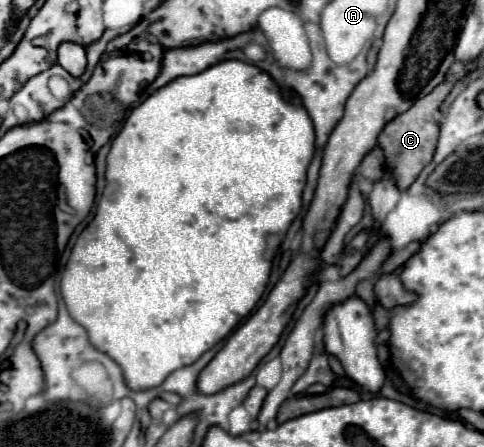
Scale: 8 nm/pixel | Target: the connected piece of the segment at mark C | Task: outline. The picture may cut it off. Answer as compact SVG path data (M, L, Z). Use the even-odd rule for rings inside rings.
M453 63L451 69L449 69L449 81L437 85L427 97L423 97L421 101L417 101L411 109L407 109L405 113L397 115L395 119L391 119L383 131L379 133L379 145L383 147L385 151L385 157L387 157L387 167L391 169L391 173L395 175L397 179L397 187L401 191L405 191L413 181L415 177L419 175L419 171L431 161L433 153L435 153L435 143L437 143L437 135L439 135L439 125L435 123L433 119L433 111L439 109L441 101L445 99L445 95L451 91L453 83L459 81L461 77L465 77L467 71L463 71L463 65L461 63Z

